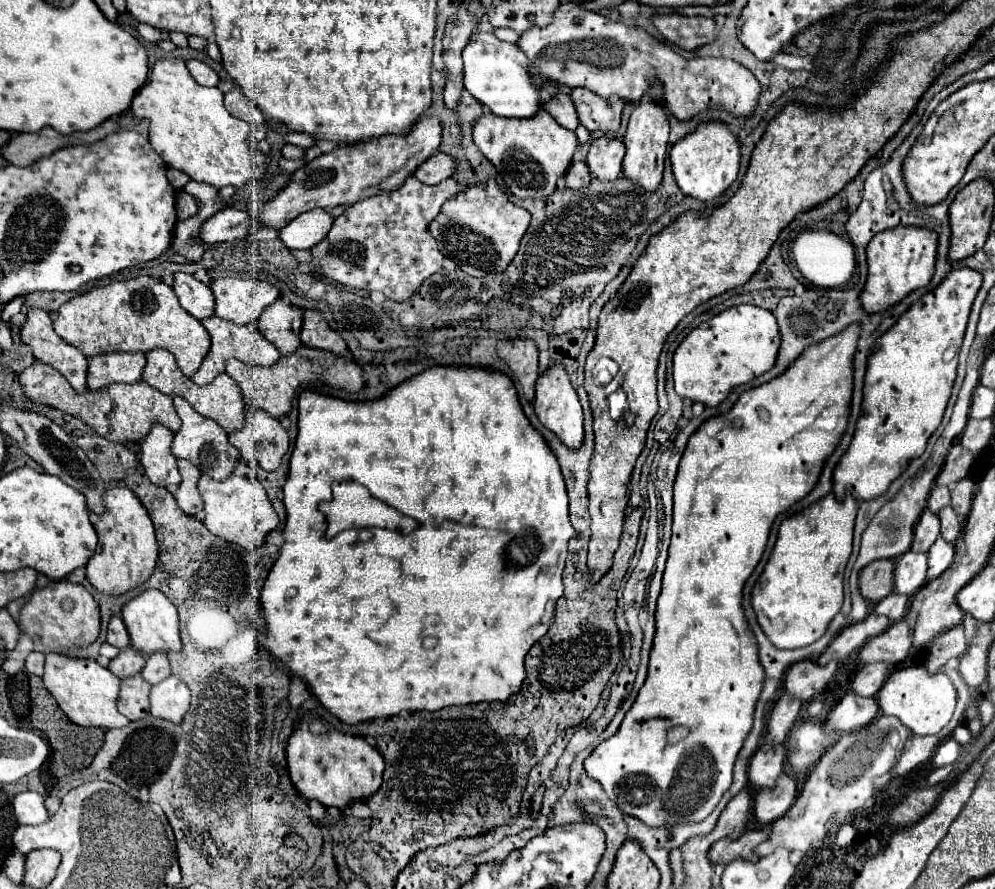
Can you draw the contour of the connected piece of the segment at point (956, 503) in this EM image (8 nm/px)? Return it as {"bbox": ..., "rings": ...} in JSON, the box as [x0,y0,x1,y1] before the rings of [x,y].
{"bbox":[952,478,976,518],"rings":[[[962,478],[962,482],[954,484],[952,488],[952,508],[960,518],[966,518],[972,506],[972,498],[974,498],[974,488],[976,482],[972,478]]]}

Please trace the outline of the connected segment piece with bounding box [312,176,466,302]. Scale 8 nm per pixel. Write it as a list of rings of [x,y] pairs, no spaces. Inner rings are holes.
[[[414,176],[406,178],[406,182],[400,186],[400,190],[394,190],[394,194],[378,194],[374,198],[366,198],[362,202],[356,202],[346,208],[342,216],[338,216],[332,224],[332,230],[328,236],[312,248],[312,258],[318,260],[316,272],[328,276],[330,280],[344,284],[344,286],[354,286],[354,288],[366,288],[366,290],[378,290],[386,298],[404,302],[408,300],[420,284],[430,278],[432,274],[442,270],[442,252],[436,246],[436,240],[428,232],[428,224],[438,216],[440,206],[454,194],[462,192],[466,186],[454,182],[452,178],[442,180],[440,184],[428,186],[416,180]]]

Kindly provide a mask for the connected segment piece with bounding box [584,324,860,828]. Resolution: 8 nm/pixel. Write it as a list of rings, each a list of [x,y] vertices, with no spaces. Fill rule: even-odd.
[[[852,324],[844,332],[832,336],[832,338],[820,342],[820,344],[810,346],[810,350],[806,350],[782,376],[770,380],[768,384],[762,384],[762,386],[756,386],[756,388],[744,392],[728,414],[722,414],[718,418],[706,420],[690,436],[688,446],[684,450],[684,454],[682,454],[682,460],[680,460],[680,466],[678,466],[678,474],[676,474],[676,482],[674,482],[672,542],[670,542],[670,550],[668,550],[668,560],[666,560],[666,570],[664,570],[664,580],[662,580],[662,592],[658,596],[658,606],[656,606],[656,638],[654,638],[654,646],[652,646],[652,654],[650,654],[648,678],[646,678],[644,686],[640,688],[636,702],[632,704],[632,708],[624,716],[624,722],[620,724],[618,732],[614,736],[610,736],[608,740],[604,740],[584,760],[586,774],[602,784],[602,790],[606,792],[606,796],[610,800],[614,800],[618,804],[618,808],[626,816],[638,818],[638,820],[642,820],[650,828],[662,828],[662,826],[664,828],[674,828],[678,824],[702,822],[716,808],[716,804],[720,802],[722,794],[732,784],[732,766],[736,762],[738,750],[742,748],[742,742],[744,742],[746,734],[752,728],[754,706],[756,706],[758,694],[762,690],[762,682],[764,682],[764,670],[762,670],[762,666],[758,662],[756,640],[754,640],[752,632],[748,632],[748,626],[746,626],[746,620],[744,620],[744,612],[742,612],[742,606],[740,606],[742,586],[744,586],[746,578],[754,572],[756,564],[762,558],[762,552],[766,548],[768,534],[770,534],[774,518],[778,514],[786,512],[790,506],[794,506],[800,498],[804,498],[814,488],[814,484],[818,482],[818,476],[820,476],[824,460],[832,454],[836,444],[840,442],[840,436],[846,430],[850,398],[852,398],[852,356],[854,356],[854,350],[856,350],[858,334],[860,334],[860,326]],[[732,416],[738,416],[744,422],[742,428],[732,428]],[[674,726],[686,726],[690,732],[688,732],[688,736],[684,740],[680,740],[676,744],[670,744],[666,734]]]

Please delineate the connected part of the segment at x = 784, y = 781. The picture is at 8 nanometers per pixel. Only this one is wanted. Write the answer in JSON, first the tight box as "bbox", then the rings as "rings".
{"bbox":[754,774,796,826],"rings":[[[782,774],[772,790],[758,790],[754,796],[754,818],[760,826],[782,818],[796,800],[796,780]]]}

